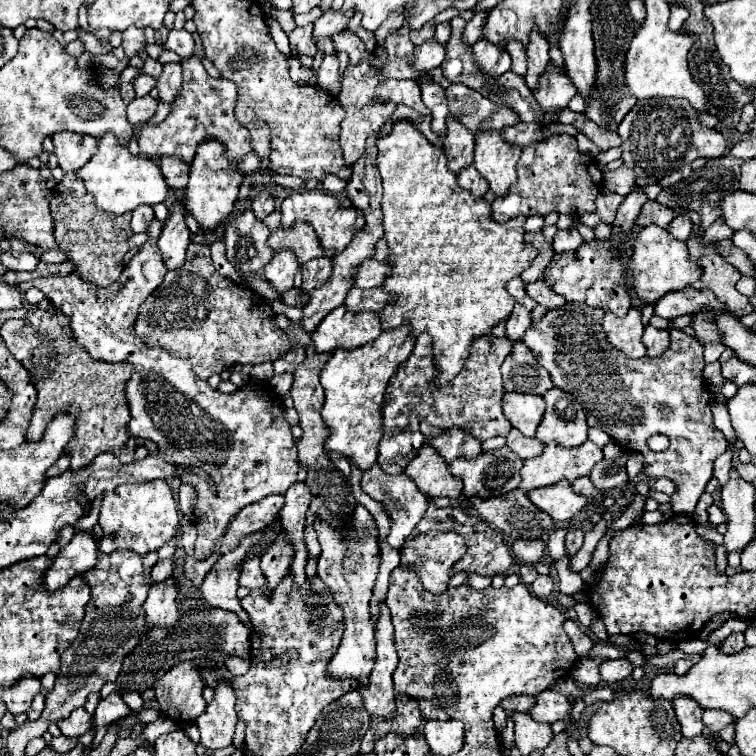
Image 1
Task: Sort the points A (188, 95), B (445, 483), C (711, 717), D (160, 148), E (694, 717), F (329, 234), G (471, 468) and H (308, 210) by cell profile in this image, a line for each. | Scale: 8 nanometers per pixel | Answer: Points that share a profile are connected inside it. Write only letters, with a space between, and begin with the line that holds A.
A D
B
C
E
F H
G

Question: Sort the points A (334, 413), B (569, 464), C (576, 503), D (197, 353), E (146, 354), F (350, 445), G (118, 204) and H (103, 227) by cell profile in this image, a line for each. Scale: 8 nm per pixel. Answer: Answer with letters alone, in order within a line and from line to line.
A F
B
C
D
E
G
H

